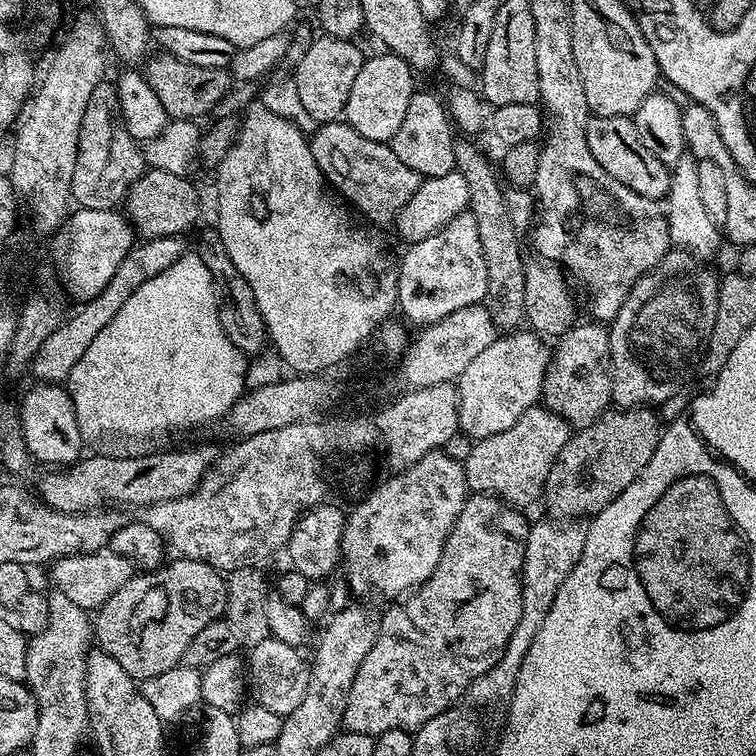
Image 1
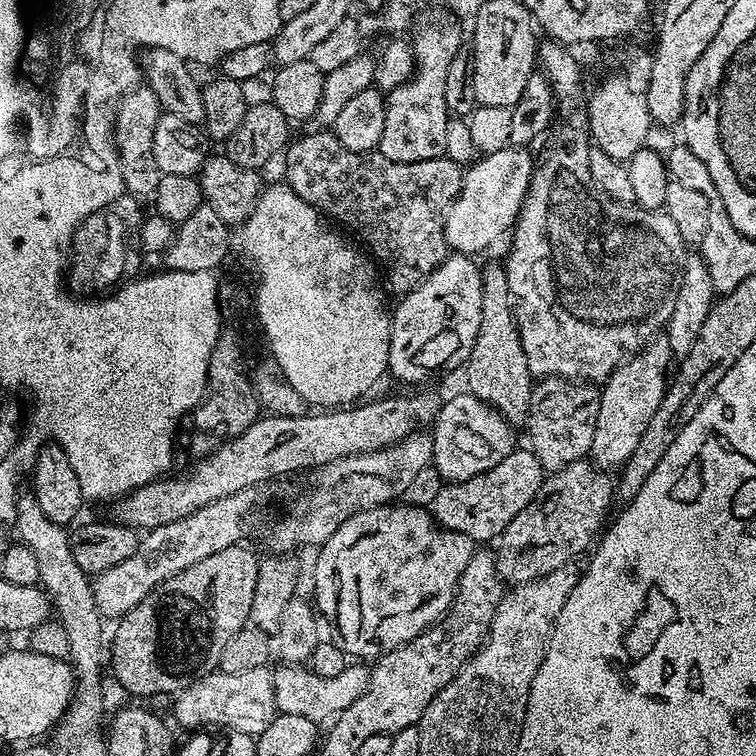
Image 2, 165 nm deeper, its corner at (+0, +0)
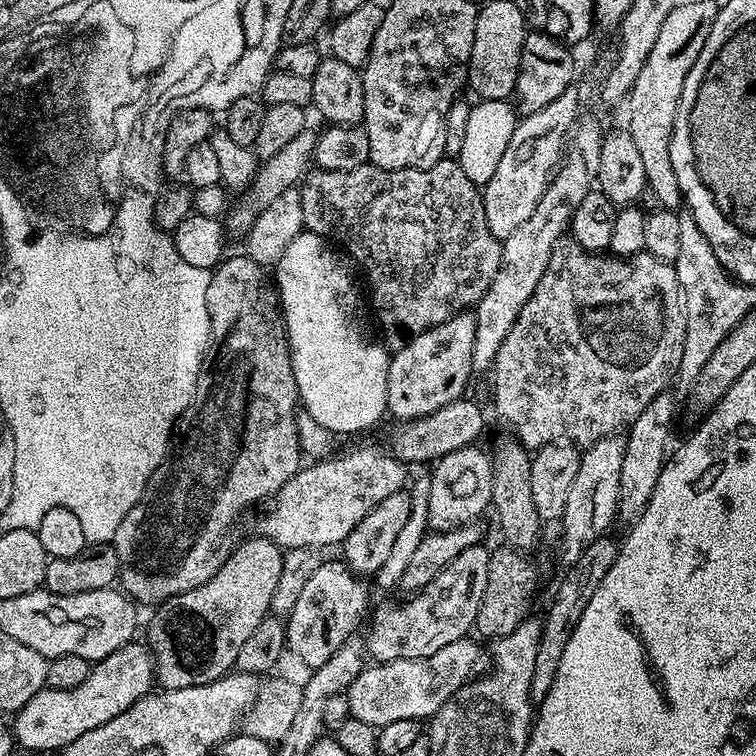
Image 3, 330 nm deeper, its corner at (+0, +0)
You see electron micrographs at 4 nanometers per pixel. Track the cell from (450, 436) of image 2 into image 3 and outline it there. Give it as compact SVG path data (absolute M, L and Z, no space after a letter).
M480 446L459 448L435 461L430 472L428 526L434 532L449 532L463 524L479 521L492 502L492 457Z

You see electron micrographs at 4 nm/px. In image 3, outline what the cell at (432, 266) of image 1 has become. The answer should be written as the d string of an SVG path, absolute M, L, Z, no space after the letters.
M471 311L460 312L391 353L388 361L388 412L396 415L397 421L422 418L467 393L464 391L468 388L468 379L474 376L475 321Z

